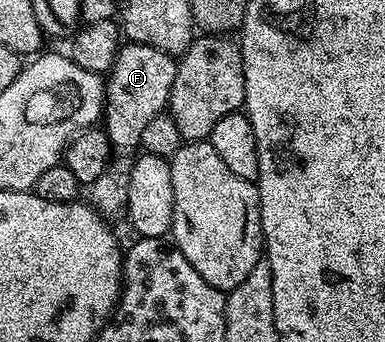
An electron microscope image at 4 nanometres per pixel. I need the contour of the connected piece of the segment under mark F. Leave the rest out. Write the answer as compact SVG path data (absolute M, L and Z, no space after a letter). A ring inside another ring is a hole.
M127 42L120 47L111 71L106 73L107 99L103 102L101 127L111 143L111 157L101 178L86 185L85 196L91 207L108 222L115 222L118 216L123 218L127 215L129 174L141 148L141 134L150 120L170 105L173 78L177 78L178 69L176 57L172 53L157 50L157 46Z

